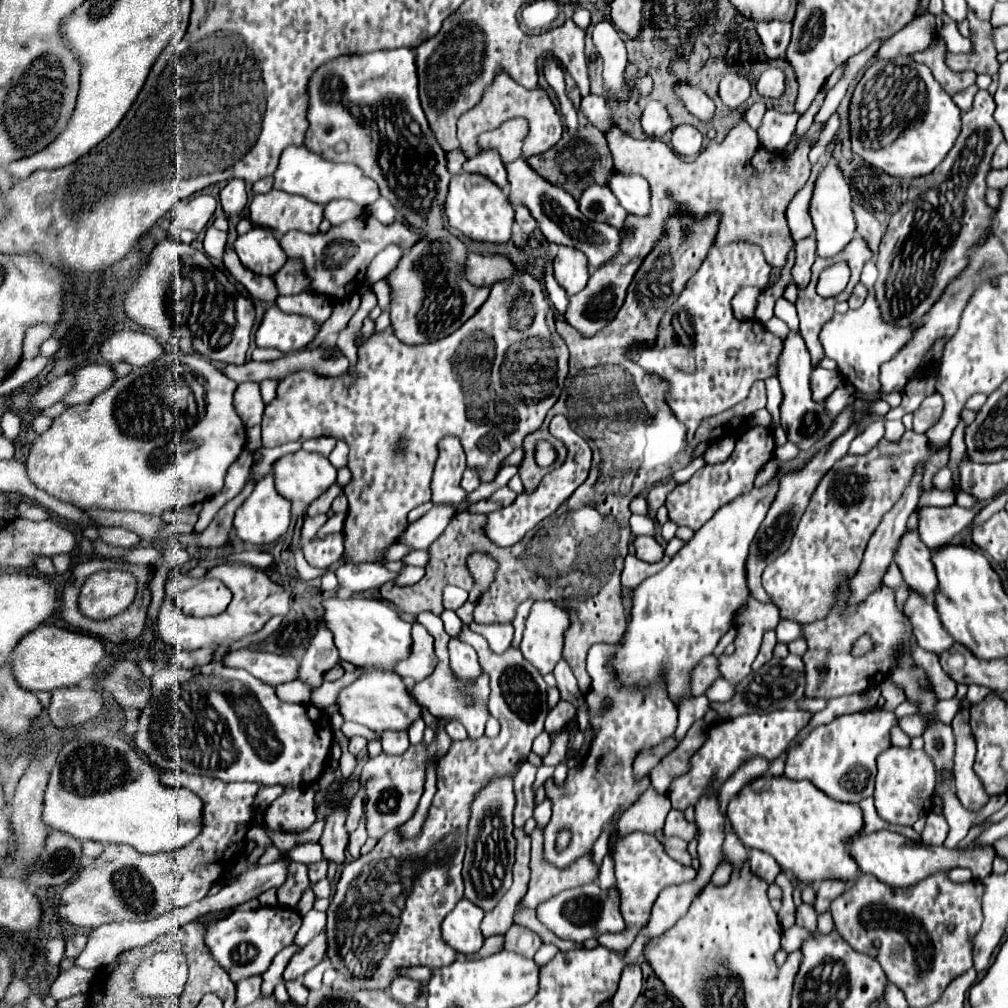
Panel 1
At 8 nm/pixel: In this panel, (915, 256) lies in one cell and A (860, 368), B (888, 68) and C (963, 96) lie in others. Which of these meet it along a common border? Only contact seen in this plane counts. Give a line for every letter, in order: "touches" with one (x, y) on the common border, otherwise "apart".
A: touches (878, 303)
B: touches (945, 154)
C: touches (972, 102)

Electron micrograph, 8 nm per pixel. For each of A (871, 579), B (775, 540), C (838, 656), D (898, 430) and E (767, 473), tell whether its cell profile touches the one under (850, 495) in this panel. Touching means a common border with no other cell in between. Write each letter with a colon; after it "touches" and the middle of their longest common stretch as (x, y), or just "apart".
A: touches (890, 509)
B: touches (795, 528)
C: touches (831, 606)
D: touches (895, 441)
E: apart

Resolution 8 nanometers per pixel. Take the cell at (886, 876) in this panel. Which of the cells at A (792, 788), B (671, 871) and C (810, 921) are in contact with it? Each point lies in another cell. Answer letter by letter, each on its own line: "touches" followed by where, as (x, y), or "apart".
A: touches (850, 854)
B: apart
C: apart

